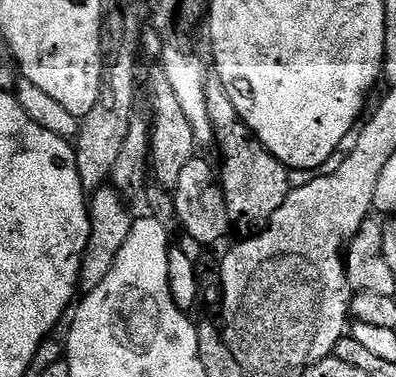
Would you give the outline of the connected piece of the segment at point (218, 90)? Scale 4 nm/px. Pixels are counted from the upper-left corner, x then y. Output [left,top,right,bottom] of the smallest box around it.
[206,73,292,237]

